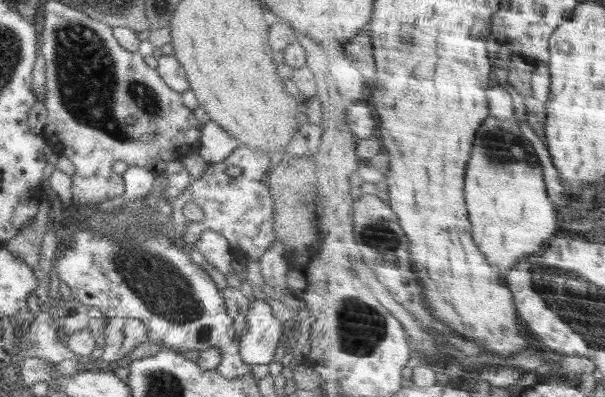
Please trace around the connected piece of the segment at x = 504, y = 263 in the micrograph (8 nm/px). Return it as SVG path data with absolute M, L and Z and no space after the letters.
M491 116L480 127L472 160L468 166L466 191L470 217L474 225L474 237L477 237L477 243L483 253L489 257L493 265L496 265L505 280L508 273L513 271L521 260L545 251L549 242L562 234L559 227L559 211L556 202L549 195L543 162L516 118L502 120Z

